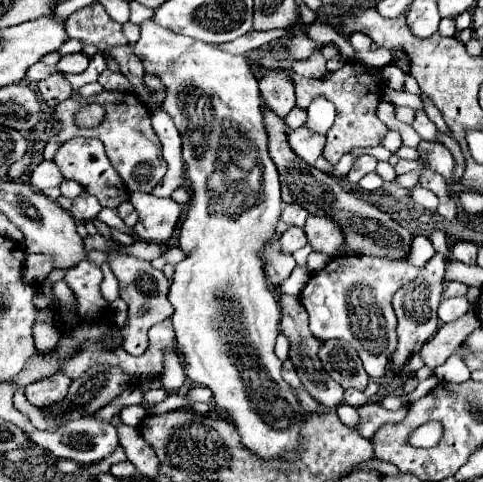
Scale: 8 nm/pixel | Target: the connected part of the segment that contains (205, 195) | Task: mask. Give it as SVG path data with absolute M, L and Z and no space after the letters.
M140 23L140 39L134 45L148 73L156 73L168 89L164 111L172 117L182 135L186 175L192 181L192 201L186 221L180 229L180 249L188 251L188 259L176 265L168 299L174 307L172 325L176 333L178 353L184 357L186 375L214 393L218 407L226 409L238 427L244 447L262 459L296 459L300 441L302 407L294 389L282 379L282 361L274 353L278 337L280 305L264 275L264 263L258 251L276 235L282 211L278 171L268 155L268 135L262 121L258 79L244 55L224 53L208 43L168 31L156 23Z

